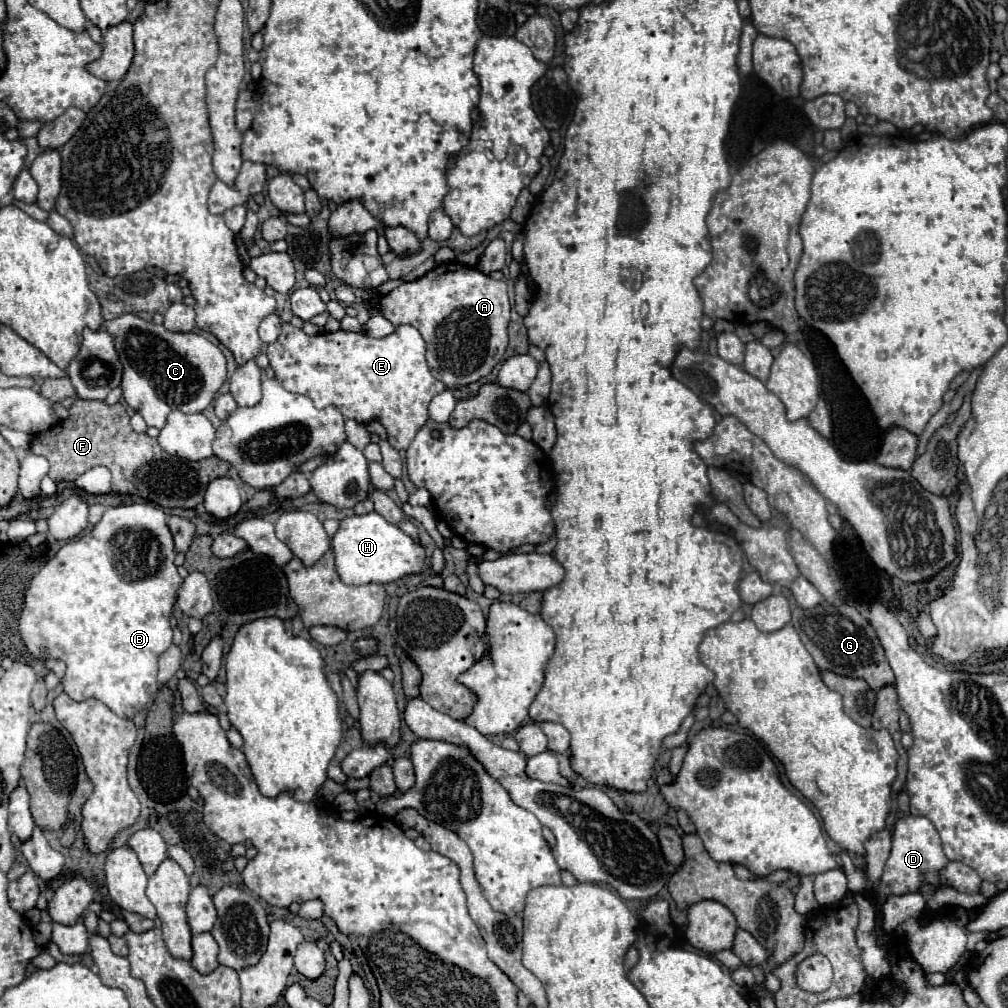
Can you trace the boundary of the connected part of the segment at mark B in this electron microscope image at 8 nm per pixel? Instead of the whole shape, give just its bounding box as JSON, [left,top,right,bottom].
[19,502,183,718]

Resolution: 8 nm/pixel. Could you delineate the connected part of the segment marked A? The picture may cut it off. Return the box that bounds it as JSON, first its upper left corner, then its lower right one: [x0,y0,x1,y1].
[381,260,509,390]

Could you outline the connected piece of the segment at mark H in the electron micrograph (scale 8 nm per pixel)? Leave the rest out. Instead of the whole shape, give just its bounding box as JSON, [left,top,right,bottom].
[331,512,425,584]

